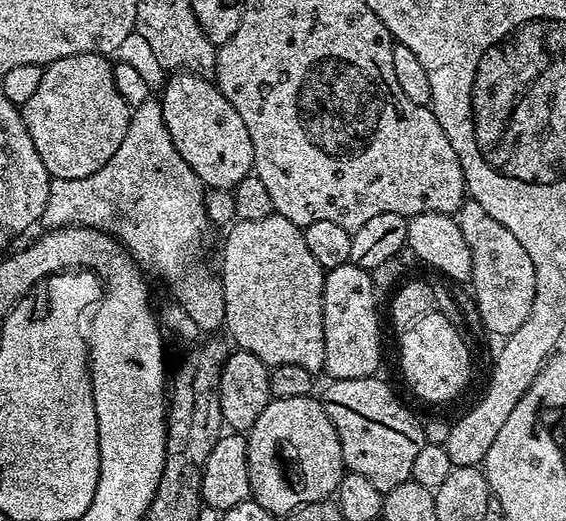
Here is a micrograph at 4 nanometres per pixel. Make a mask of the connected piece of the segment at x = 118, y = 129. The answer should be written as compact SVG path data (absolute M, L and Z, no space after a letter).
M74 54L65 56L43 67L41 84L35 94L21 107L23 123L41 156L41 164L51 173L52 178L61 180L81 180L81 176L93 176L97 168L102 168L117 152L125 132L129 132L132 106L117 92L113 81L113 62L101 54Z

